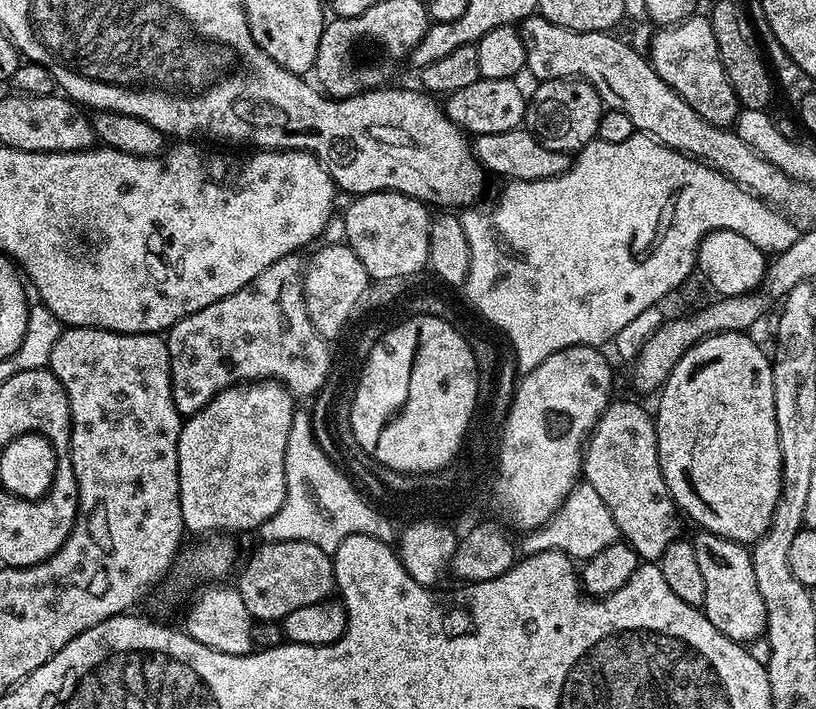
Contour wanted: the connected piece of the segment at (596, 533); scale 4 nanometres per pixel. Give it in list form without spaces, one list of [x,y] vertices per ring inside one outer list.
[[[587,482],[577,483],[551,519],[542,527],[536,528],[530,533],[525,533],[519,543],[519,551],[523,557],[533,556],[546,550],[557,549],[559,552],[566,553],[574,560],[585,560],[604,550],[606,546],[615,543],[619,539],[617,524],[610,514],[598,492]]]

